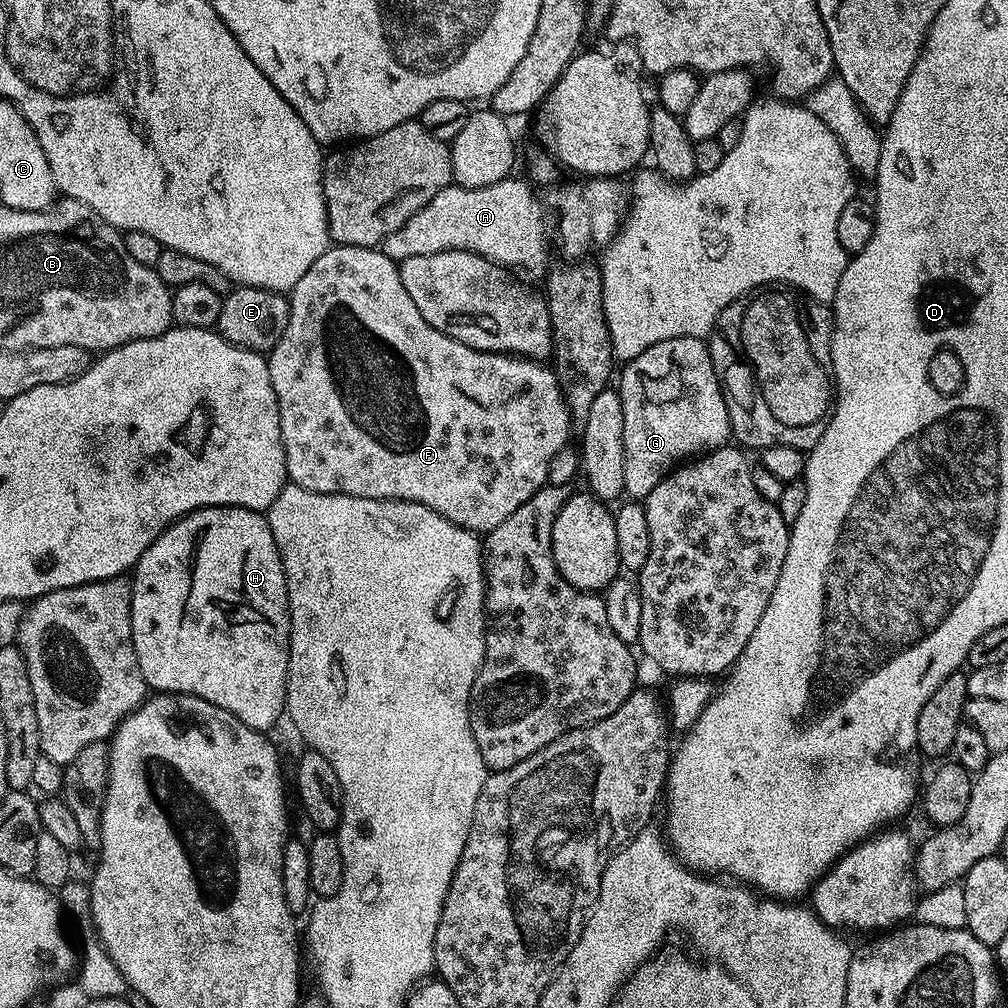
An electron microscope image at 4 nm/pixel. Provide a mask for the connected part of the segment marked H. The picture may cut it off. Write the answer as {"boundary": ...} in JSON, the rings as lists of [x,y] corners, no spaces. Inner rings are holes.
{"boundary":[[[200,508],[196,512],[189,512],[187,516],[181,516],[174,524],[169,524],[162,535],[153,542],[142,554],[142,558],[137,562],[134,569],[136,577],[130,580],[132,589],[132,645],[138,658],[138,666],[142,670],[142,678],[146,681],[149,689],[160,694],[181,694],[185,692],[188,696],[197,696],[200,700],[205,700],[208,704],[213,704],[216,710],[228,712],[235,720],[242,721],[246,726],[257,730],[268,730],[268,727],[275,722],[279,716],[283,717],[286,712],[286,701],[288,698],[288,647],[290,646],[290,626],[292,625],[292,614],[288,611],[288,587],[286,586],[286,574],[282,566],[282,558],[278,546],[274,542],[274,534],[268,525],[267,515],[252,512],[248,508]]]}

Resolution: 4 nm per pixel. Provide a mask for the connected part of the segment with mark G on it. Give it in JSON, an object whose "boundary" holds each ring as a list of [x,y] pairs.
{"boundary":[[[679,336],[658,342],[642,350],[638,358],[627,361],[623,368],[618,391],[622,398],[622,442],[626,458],[624,492],[632,495],[629,497],[633,501],[640,502],[681,462],[725,447],[730,440],[732,424],[728,421],[728,403],[724,401],[724,389],[712,361],[712,353],[701,337]]]}

